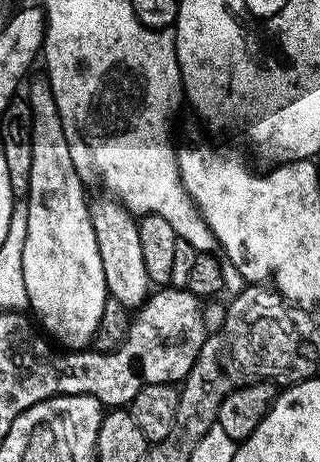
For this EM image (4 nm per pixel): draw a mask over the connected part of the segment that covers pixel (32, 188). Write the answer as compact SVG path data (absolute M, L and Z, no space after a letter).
M44 77L30 83L27 84L26 98L32 110L34 154L30 157L30 185L26 196L26 245L22 245L22 277L26 281L28 307L35 322L53 340L60 339L61 348L84 349L91 344L98 329L98 321L102 321L102 309L110 298L106 273L102 273L102 253L98 253L98 241L90 221L90 195L84 192L85 180L80 178L78 169L74 169L74 157L70 157L70 145L66 145L66 133L62 129L62 117L52 96L52 86Z

